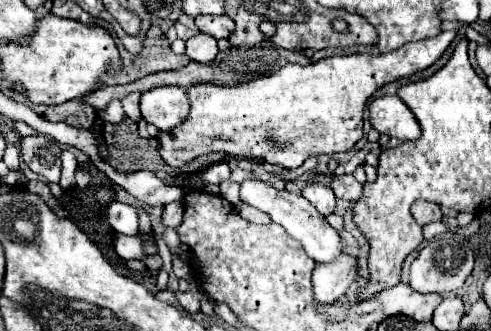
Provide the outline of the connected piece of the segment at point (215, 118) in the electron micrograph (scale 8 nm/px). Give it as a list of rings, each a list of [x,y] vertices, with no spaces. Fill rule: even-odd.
[[[442,31],[432,39],[408,43],[396,51],[380,53],[380,55],[358,53],[358,55],[326,57],[314,65],[304,65],[304,67],[286,65],[274,75],[252,79],[238,87],[218,87],[210,83],[194,85],[186,89],[192,105],[188,119],[176,129],[172,129],[170,133],[158,133],[158,141],[160,141],[158,151],[162,159],[172,167],[182,167],[200,155],[222,151],[234,157],[262,159],[264,163],[276,165],[280,169],[298,169],[310,155],[334,155],[340,151],[348,151],[364,137],[362,113],[366,109],[366,101],[382,85],[402,77],[410,77],[434,65],[442,57],[442,53],[448,49],[448,45],[454,41],[456,33],[458,31]]]

